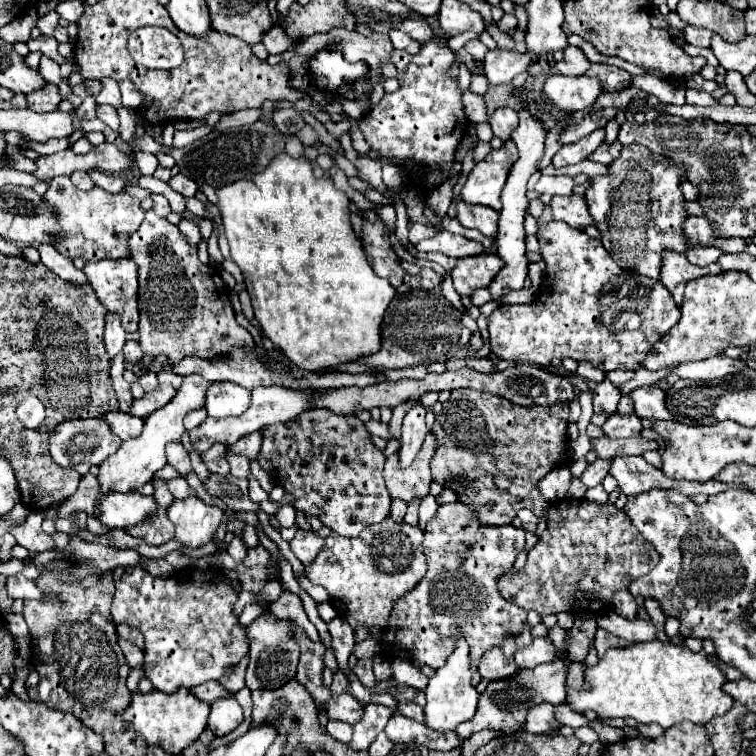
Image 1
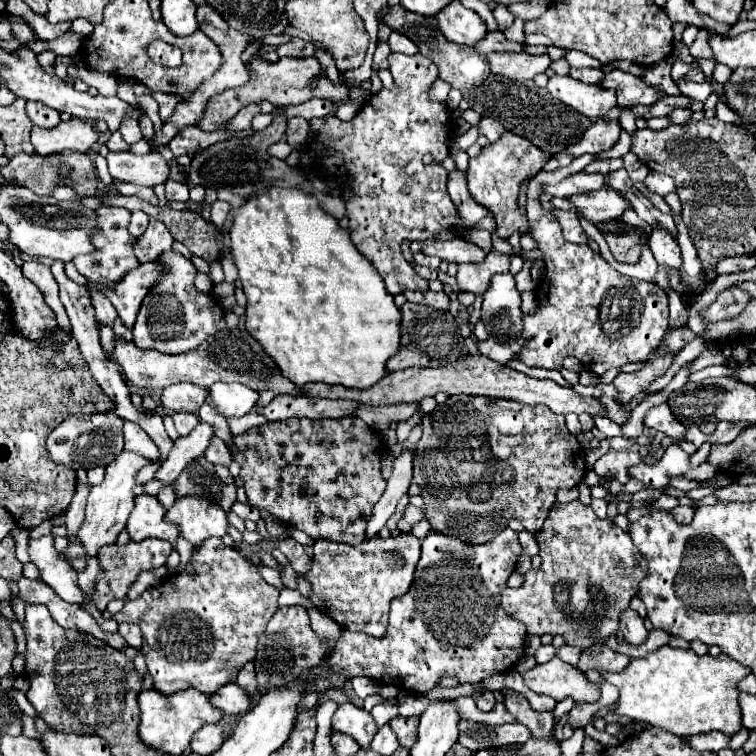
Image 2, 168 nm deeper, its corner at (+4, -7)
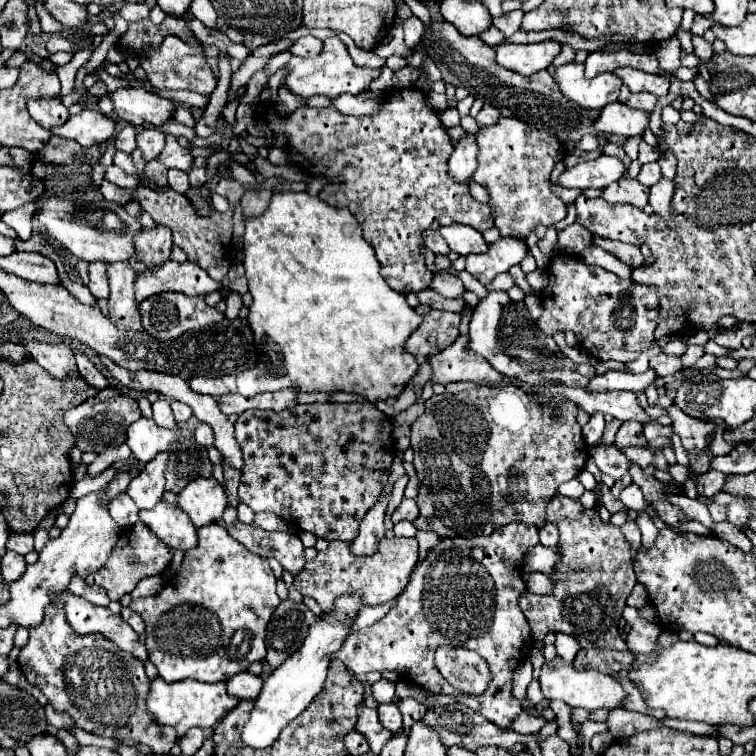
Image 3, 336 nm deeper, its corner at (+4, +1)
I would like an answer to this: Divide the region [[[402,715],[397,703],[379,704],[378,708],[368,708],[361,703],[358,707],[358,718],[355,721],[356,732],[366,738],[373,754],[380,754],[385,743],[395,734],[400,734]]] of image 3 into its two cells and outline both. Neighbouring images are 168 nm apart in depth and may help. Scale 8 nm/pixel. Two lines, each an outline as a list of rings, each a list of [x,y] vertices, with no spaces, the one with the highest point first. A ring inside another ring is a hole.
[[[397,703],[379,704],[376,709],[378,713],[378,720],[383,727],[391,734],[400,734],[402,724],[402,715]]]
[[[363,703],[358,707],[358,718],[355,721],[354,730],[366,738],[371,752],[376,755],[381,753],[385,743],[394,735],[381,725],[378,720],[377,710],[368,708]]]

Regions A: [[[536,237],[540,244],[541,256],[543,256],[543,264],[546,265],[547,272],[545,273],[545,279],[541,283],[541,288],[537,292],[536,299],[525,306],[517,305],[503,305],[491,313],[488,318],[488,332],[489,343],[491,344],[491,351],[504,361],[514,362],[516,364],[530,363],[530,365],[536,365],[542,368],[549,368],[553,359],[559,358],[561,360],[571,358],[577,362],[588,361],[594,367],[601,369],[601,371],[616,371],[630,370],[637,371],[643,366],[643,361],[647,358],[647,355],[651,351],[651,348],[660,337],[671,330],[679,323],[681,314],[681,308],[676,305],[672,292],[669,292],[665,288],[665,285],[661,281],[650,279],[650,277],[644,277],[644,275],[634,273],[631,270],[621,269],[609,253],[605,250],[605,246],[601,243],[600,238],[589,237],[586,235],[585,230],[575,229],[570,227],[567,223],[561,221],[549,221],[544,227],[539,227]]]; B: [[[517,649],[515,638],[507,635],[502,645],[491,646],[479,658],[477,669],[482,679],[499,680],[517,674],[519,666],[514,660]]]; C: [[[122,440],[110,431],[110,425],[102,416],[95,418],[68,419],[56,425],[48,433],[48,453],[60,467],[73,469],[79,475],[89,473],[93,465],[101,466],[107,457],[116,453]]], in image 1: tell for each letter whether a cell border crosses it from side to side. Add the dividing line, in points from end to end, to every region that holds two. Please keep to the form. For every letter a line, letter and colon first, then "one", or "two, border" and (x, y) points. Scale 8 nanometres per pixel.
A: one
B: one
C: one

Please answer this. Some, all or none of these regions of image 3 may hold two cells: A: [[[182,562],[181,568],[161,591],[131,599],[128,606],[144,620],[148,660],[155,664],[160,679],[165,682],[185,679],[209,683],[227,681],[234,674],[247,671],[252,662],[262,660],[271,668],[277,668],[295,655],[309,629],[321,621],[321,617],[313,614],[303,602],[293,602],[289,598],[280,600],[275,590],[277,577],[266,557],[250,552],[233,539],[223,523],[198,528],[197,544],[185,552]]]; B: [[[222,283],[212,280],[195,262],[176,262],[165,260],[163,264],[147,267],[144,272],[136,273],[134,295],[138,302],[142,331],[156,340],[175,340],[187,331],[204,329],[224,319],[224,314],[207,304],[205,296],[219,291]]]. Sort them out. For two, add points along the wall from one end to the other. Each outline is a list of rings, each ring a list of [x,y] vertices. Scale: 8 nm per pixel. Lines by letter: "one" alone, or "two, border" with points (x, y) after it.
A: two, border (282, 601), (276, 606), (266, 625), (264, 659)
B: two, border (204, 297), (200, 294), (188, 295), (182, 291), (168, 290), (150, 295), (138, 303)

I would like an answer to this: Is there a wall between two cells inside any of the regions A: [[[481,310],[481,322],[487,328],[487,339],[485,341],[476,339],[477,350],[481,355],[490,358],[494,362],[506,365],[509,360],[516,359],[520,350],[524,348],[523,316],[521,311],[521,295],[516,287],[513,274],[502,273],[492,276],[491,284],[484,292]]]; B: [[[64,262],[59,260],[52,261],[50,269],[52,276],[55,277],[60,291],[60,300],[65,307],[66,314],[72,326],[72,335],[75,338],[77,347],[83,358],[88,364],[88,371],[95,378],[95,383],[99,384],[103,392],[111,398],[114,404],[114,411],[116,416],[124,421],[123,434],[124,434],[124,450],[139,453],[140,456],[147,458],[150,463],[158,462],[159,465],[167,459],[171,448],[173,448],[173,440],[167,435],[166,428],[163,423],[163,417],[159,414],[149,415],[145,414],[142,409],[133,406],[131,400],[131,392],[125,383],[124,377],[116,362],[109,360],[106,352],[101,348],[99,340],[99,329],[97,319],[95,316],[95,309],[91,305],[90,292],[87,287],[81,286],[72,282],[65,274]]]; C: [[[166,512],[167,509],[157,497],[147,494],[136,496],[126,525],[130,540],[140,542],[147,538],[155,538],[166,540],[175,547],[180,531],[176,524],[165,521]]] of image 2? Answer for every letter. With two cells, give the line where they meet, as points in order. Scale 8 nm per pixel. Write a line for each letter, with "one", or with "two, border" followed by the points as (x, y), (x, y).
A: one
B: two, border (124, 421), (129, 420), (136, 423), (150, 437), (158, 448), (158, 461)
C: one

